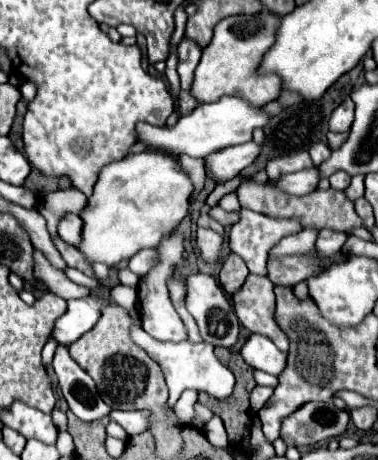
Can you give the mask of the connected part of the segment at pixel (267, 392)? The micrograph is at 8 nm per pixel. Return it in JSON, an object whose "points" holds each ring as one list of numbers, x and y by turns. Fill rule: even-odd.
{"points":[[257,385,250,394,250,409,258,412,272,396,274,388]]}

